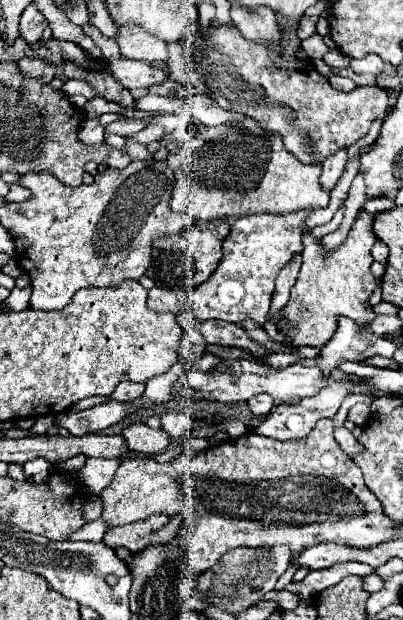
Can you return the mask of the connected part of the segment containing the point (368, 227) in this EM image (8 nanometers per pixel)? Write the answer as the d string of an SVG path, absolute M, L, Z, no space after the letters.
M360 213L356 223L352 225L348 239L332 253L324 253L320 249L320 241L316 241L310 233L304 233L304 251L302 251L302 269L298 273L298 281L292 287L290 301L282 309L282 319L278 321L278 329L282 335L292 339L292 347L324 347L332 339L338 329L338 317L350 317L358 327L368 327L376 313L368 303L370 293L378 285L374 275L370 273L372 255L370 249L376 241L372 231L372 217Z

